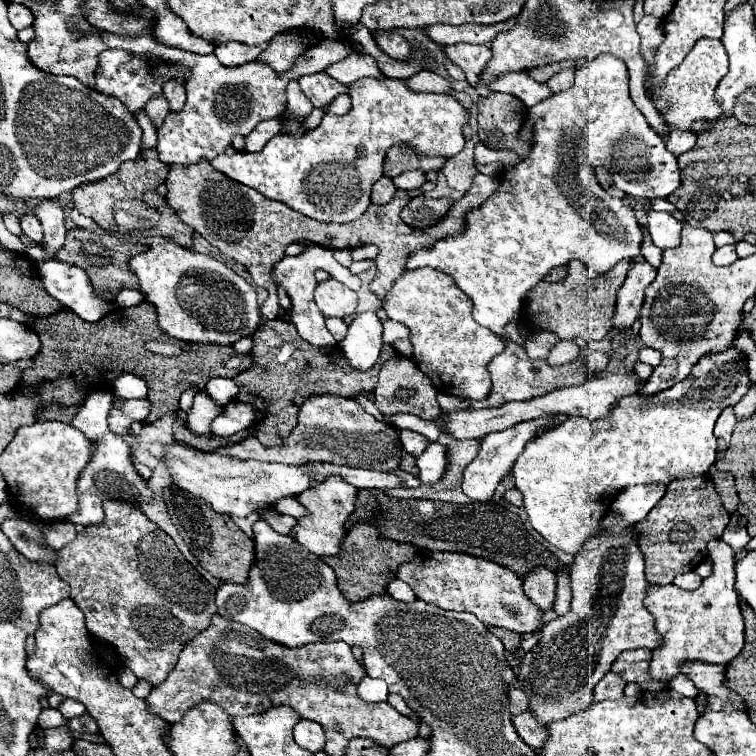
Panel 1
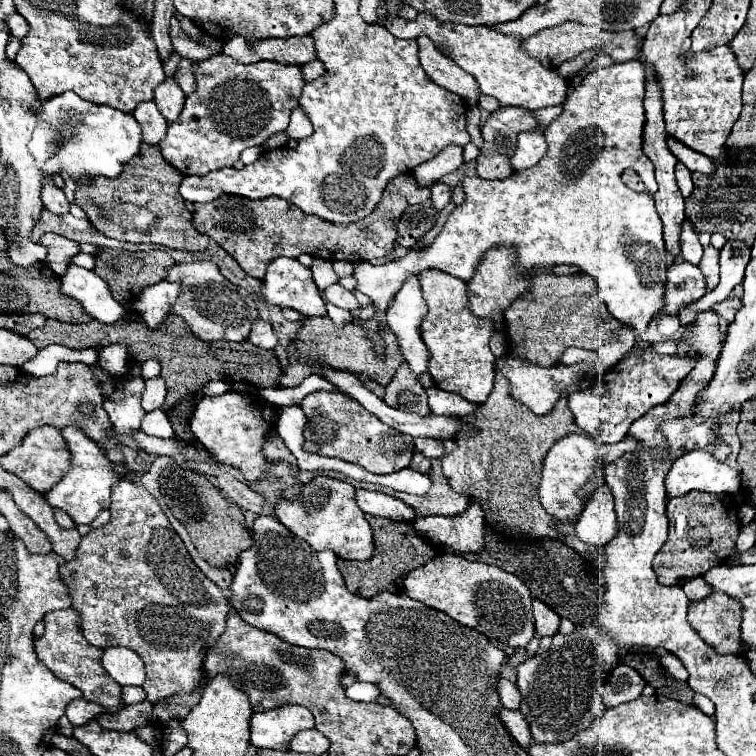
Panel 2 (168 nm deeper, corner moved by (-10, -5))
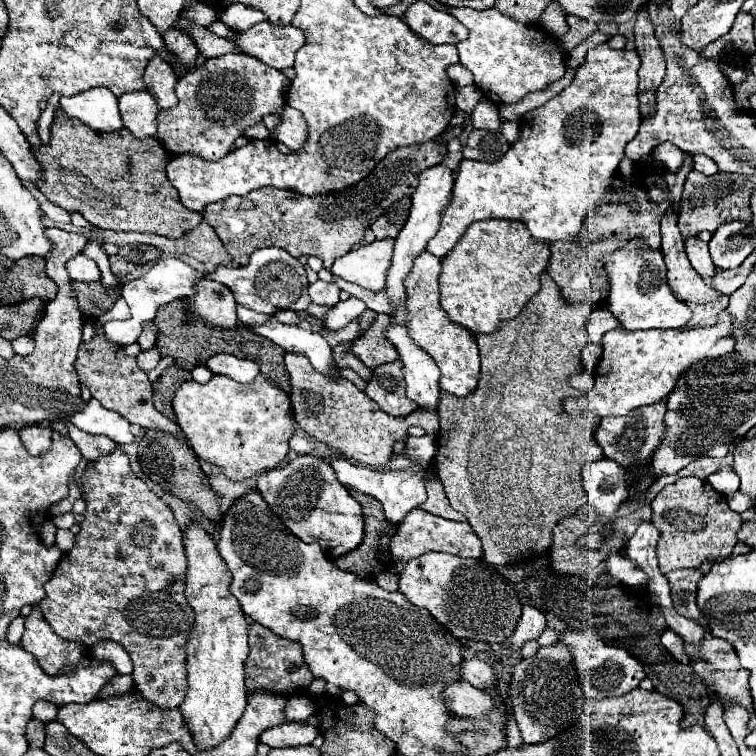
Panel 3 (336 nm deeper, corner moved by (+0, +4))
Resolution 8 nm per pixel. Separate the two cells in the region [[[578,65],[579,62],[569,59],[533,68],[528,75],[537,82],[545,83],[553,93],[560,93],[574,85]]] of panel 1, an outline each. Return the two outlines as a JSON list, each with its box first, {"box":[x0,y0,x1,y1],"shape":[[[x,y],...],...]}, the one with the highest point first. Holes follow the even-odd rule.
[{"box":[528,59,579,83],"shape":[[[569,59],[552,64],[547,64],[547,66],[533,68],[532,70],[528,71],[528,75],[537,82],[545,83],[547,82],[547,80],[550,80],[552,76],[558,74],[558,72],[563,71],[563,69],[578,67],[578,65],[579,62]]]},{"box":[545,67,577,93],"shape":[[[577,67],[566,68],[552,76],[545,84],[553,93],[560,93],[563,90],[570,89],[575,82],[575,72]]]}]

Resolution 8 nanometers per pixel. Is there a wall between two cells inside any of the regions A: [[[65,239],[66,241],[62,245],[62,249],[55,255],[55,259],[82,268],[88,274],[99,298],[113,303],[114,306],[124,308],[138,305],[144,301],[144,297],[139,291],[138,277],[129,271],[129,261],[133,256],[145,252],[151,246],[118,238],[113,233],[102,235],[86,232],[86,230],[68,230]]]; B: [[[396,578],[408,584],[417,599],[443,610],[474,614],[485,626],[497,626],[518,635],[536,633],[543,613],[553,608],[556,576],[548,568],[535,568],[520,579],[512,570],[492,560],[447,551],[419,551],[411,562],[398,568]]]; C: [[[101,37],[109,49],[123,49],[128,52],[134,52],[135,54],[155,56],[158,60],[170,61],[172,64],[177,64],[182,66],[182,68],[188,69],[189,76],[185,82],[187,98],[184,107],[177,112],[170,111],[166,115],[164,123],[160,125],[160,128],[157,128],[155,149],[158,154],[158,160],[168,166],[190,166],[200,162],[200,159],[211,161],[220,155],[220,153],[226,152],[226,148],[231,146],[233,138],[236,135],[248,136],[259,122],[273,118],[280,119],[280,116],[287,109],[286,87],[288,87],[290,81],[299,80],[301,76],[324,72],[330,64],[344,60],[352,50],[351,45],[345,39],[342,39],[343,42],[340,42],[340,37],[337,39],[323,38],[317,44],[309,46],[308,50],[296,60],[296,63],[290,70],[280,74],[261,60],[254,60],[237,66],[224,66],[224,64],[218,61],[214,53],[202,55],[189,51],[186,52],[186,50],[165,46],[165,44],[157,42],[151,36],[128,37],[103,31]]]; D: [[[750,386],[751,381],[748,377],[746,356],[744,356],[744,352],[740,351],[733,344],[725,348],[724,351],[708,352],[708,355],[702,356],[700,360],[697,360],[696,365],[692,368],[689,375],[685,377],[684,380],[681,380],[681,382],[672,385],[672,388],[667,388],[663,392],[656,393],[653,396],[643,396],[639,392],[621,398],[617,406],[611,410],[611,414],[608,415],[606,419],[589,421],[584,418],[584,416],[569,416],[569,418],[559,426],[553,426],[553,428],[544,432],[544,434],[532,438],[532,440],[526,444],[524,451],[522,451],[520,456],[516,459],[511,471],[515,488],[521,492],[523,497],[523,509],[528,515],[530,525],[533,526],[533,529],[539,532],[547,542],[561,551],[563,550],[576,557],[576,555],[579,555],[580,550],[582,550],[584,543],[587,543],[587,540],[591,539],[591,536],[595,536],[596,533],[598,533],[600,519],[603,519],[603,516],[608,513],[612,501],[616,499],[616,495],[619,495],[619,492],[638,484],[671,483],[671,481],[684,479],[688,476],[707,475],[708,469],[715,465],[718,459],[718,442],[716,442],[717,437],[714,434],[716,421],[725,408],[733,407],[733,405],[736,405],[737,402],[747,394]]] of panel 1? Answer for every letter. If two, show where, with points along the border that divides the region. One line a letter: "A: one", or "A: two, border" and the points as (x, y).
A: two, border (138, 290), (125, 288), (117, 295), (114, 303)
B: two, border (523, 579), (523, 593), (542, 613)
C: one
D: one

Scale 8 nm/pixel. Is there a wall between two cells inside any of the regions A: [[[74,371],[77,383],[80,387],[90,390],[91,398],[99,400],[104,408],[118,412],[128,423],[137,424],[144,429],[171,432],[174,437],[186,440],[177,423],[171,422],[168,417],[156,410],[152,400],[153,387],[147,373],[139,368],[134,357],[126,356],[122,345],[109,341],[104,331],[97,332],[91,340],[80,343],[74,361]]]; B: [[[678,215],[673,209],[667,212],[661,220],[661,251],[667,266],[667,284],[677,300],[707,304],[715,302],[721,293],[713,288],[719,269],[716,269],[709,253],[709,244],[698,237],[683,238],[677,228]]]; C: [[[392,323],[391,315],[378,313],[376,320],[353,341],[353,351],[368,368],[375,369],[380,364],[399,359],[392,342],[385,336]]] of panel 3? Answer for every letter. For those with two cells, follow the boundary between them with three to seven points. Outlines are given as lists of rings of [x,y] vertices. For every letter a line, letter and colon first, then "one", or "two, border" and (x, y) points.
A: one
B: two, border (684, 238), (684, 250), (691, 266), (700, 278), (712, 288)
C: one

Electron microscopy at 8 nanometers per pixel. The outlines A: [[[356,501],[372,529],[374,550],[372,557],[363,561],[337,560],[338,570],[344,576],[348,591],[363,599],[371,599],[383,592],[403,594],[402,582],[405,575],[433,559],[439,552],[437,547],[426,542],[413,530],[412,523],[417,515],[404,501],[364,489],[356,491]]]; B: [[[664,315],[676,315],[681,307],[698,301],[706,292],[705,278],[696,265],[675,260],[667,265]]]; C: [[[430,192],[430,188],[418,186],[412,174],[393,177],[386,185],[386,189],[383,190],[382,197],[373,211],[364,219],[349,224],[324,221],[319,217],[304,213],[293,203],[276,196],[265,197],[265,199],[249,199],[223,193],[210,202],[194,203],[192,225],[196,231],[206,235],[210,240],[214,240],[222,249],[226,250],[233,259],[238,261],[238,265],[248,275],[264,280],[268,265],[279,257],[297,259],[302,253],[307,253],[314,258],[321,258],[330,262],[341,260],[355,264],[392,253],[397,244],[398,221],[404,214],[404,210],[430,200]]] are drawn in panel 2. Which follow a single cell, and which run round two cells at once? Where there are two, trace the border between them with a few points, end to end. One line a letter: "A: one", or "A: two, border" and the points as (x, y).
A: two, border (365, 514), (375, 514), (411, 523)
B: one
C: one

